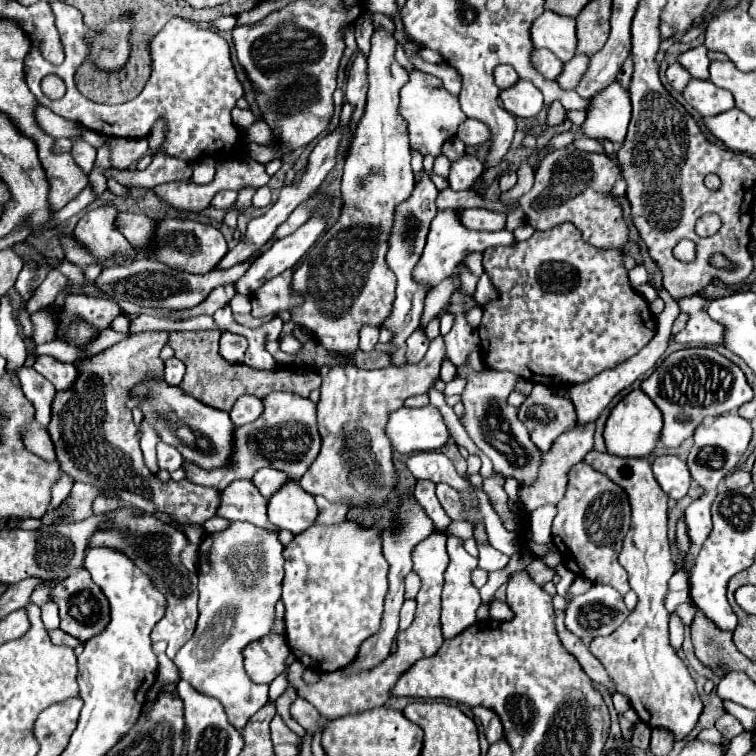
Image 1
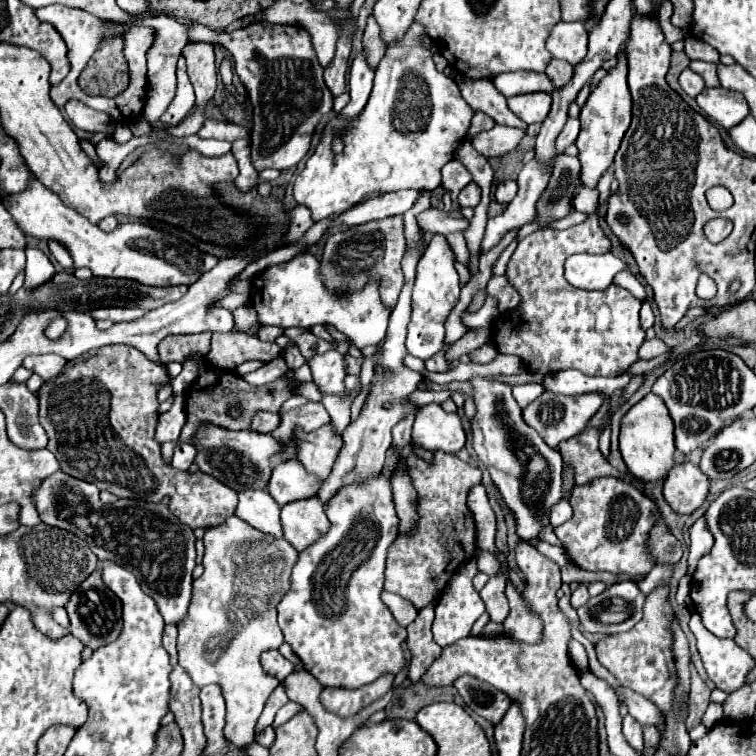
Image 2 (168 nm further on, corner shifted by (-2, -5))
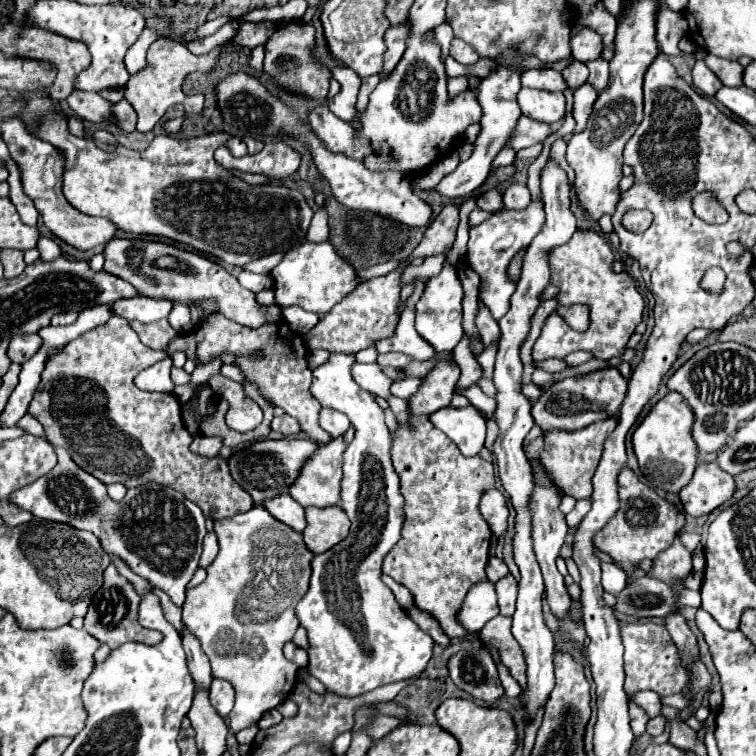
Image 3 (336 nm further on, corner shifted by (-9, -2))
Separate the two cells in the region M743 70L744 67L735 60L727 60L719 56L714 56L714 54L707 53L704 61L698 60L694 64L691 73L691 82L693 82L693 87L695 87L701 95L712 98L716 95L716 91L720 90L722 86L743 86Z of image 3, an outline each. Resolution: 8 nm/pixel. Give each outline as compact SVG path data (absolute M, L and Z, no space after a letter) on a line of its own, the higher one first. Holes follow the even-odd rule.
M707 53L703 61L712 72L720 79L723 86L737 87L743 86L744 67L735 60L727 60Z
M698 60L694 64L691 82L693 82L693 87L707 98L712 98L716 95L716 91L720 90L723 86L720 79L716 77L714 72L702 60Z

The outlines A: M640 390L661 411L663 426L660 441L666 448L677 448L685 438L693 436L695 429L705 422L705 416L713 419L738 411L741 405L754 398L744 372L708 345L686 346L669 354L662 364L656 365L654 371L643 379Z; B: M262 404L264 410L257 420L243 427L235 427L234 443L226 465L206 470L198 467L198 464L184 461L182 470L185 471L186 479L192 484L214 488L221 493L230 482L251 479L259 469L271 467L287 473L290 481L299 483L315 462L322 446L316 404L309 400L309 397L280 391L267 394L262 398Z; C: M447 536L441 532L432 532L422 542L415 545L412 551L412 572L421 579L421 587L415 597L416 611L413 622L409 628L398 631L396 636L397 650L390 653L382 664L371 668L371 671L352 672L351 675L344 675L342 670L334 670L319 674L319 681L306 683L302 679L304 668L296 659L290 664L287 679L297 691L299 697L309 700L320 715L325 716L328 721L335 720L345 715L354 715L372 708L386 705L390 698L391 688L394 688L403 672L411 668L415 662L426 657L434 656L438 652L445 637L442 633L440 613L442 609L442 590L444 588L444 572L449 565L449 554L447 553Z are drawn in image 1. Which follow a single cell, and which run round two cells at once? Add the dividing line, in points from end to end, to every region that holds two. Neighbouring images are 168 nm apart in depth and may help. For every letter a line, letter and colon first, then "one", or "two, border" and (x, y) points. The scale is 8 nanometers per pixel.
A: one
B: one
C: one

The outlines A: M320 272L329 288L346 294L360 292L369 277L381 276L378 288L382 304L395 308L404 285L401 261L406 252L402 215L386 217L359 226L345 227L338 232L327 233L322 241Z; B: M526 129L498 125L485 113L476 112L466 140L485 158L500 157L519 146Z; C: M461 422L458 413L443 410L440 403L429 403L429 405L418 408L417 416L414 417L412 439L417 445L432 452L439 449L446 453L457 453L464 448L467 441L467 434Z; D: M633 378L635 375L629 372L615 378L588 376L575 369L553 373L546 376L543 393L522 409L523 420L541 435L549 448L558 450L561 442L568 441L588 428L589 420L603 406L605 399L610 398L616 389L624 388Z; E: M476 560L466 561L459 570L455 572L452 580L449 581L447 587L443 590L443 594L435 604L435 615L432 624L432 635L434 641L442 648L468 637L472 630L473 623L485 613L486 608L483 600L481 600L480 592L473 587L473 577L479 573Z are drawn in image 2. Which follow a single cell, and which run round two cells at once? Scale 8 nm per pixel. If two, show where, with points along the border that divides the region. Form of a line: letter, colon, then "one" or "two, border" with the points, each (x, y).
A: one
B: two, border (495, 123), (491, 128), (478, 132), (470, 140)
C: one
D: two, border (544, 390), (571, 395), (595, 391), (600, 392), (606, 397)
E: one

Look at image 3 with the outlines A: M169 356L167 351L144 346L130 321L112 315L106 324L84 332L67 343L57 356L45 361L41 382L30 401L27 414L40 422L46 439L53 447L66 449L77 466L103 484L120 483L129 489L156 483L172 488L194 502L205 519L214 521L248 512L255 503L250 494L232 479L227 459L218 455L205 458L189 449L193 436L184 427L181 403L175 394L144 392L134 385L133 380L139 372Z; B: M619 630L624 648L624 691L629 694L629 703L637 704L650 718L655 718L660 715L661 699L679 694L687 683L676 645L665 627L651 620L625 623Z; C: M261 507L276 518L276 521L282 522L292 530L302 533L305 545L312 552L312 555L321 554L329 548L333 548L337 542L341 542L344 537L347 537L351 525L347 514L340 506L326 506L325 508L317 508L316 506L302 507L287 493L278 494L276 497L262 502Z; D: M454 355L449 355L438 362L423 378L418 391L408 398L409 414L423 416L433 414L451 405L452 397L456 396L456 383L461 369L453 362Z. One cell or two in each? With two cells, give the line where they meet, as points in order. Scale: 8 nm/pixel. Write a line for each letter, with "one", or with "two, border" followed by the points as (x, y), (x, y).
A: one
B: two, border (629, 695), (637, 690), (652, 690), (661, 698)
C: two, border (304, 507), (305, 526), (302, 532)
D: one

